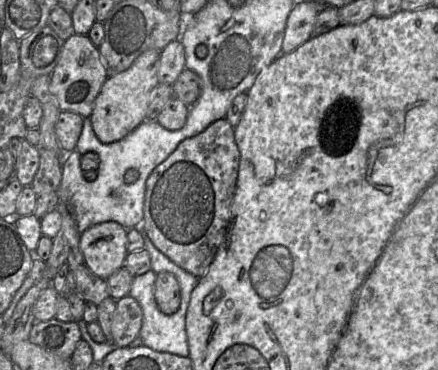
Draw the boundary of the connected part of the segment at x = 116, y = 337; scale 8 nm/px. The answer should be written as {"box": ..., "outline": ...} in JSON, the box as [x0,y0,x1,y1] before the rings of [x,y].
{"box":[112,295,142,347],"outline":[[[127,295],[117,300],[112,321],[112,343],[117,347],[128,347],[139,336],[142,322],[142,308],[136,299]]]}

